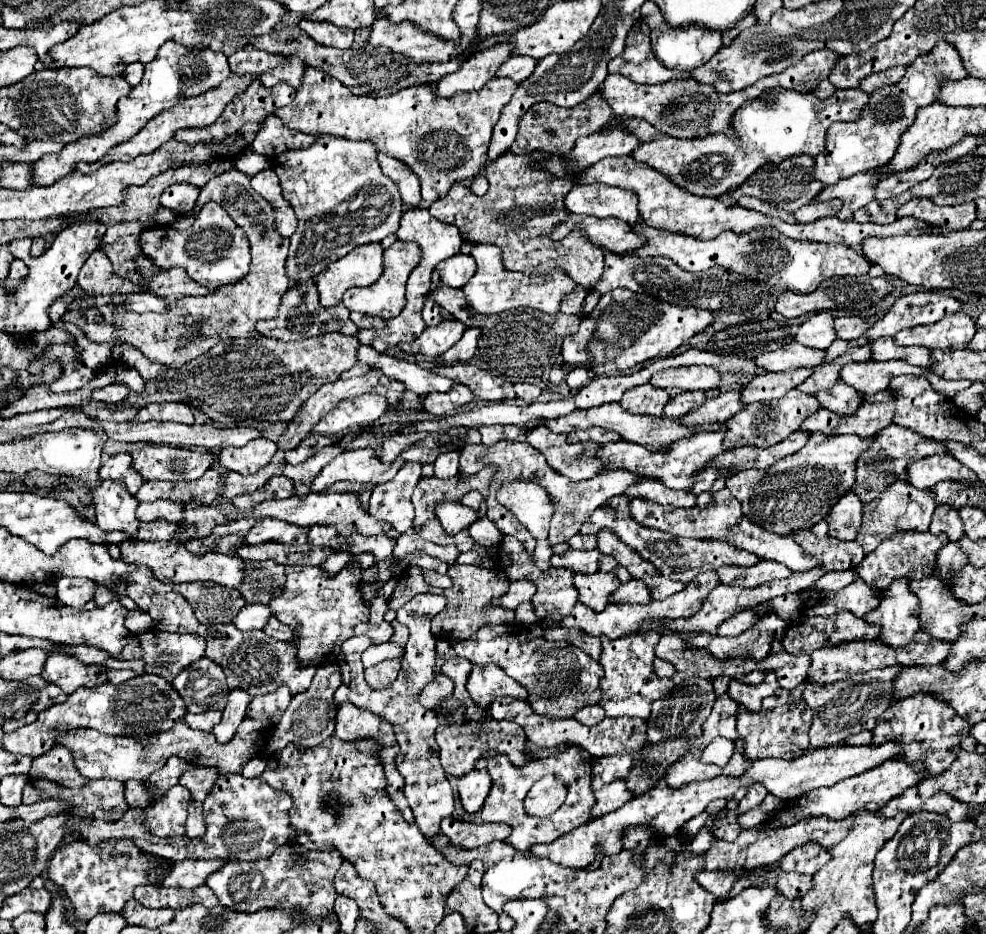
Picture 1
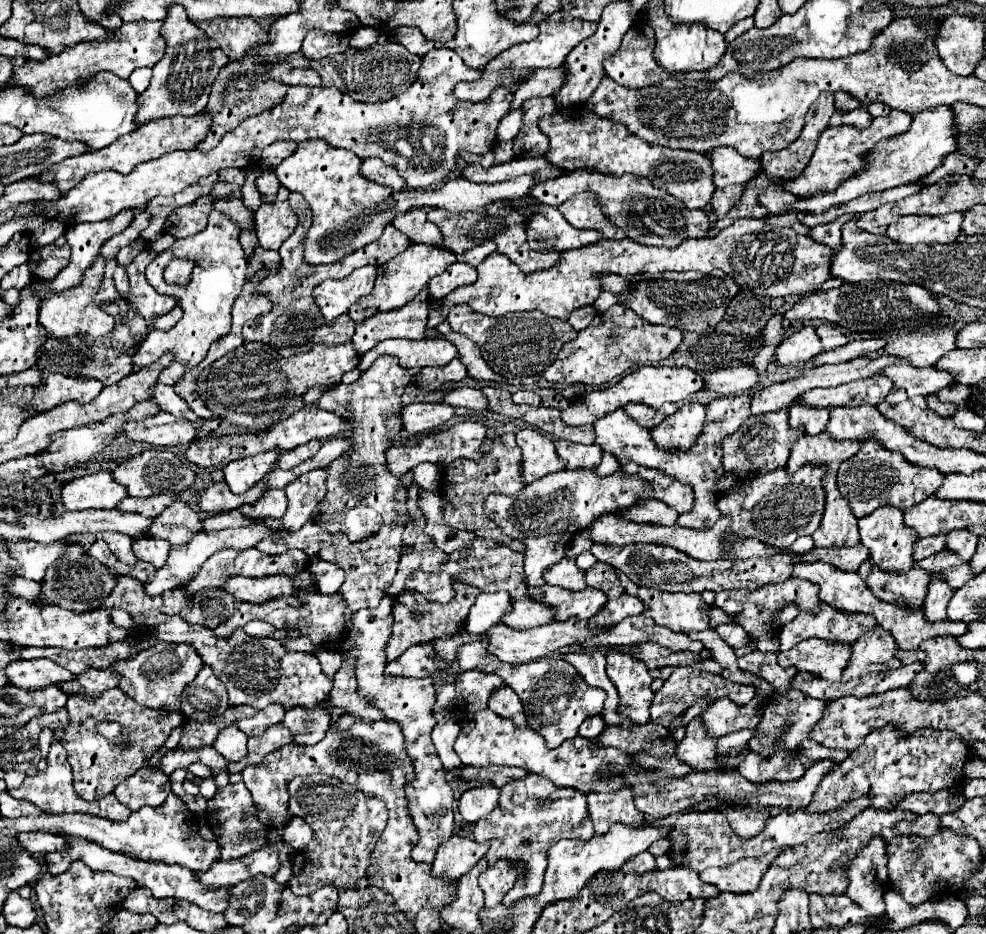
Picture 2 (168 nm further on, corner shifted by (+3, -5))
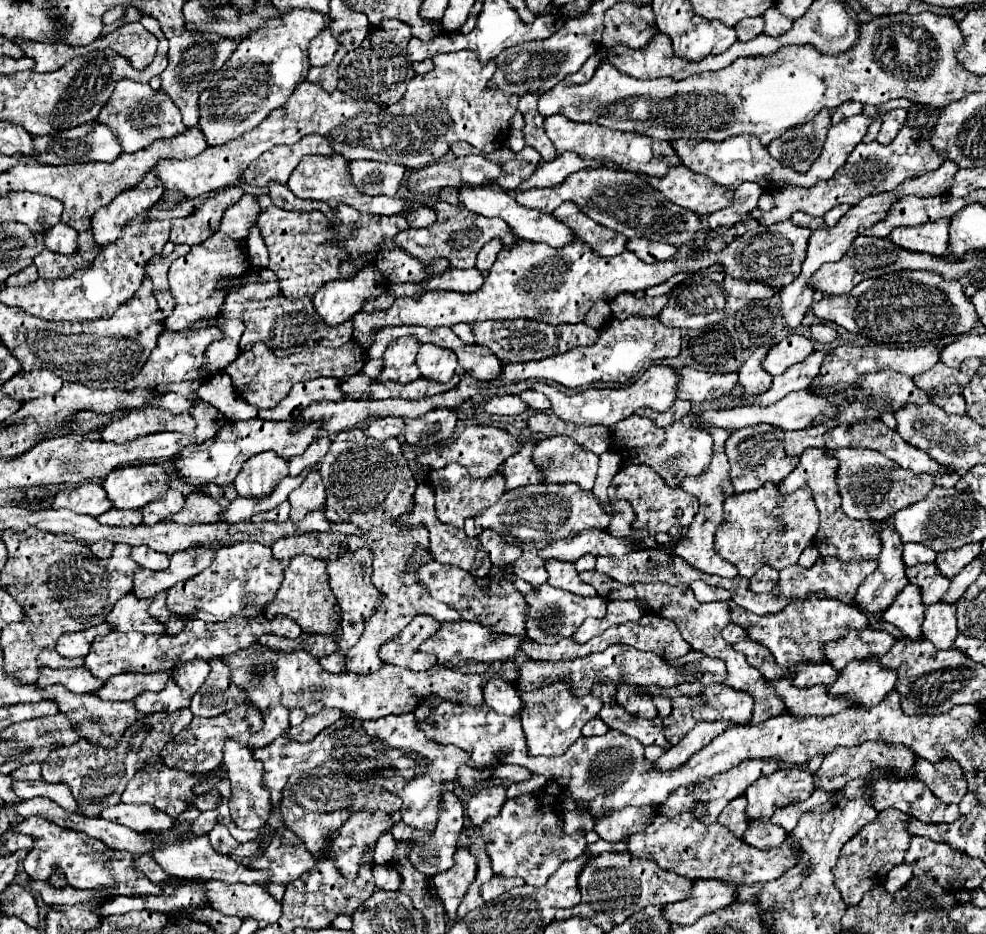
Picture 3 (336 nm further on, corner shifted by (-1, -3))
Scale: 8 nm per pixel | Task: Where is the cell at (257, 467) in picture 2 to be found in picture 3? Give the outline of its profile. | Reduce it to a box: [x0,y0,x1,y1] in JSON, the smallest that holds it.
[233,452,287,498]

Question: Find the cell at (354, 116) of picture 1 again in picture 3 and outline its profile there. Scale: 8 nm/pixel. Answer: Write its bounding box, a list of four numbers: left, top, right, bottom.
[153,50,519,198]

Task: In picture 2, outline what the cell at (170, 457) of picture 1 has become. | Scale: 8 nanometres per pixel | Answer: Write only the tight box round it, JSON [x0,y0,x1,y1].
[113,450,195,498]

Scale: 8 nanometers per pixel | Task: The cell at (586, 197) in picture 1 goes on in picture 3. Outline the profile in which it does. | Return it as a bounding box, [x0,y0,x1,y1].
[553,202,627,256]

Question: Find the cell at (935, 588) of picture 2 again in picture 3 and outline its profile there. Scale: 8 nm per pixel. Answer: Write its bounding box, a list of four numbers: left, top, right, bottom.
[923,602,959,650]

